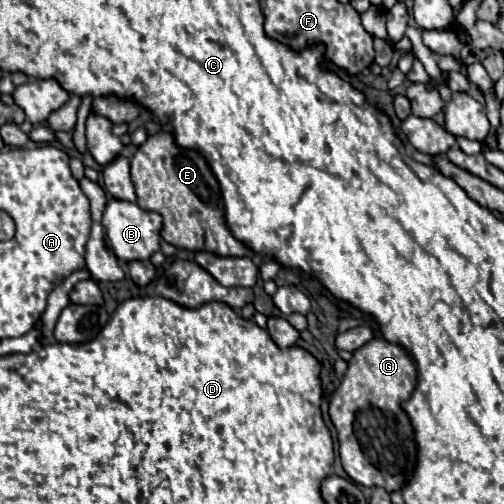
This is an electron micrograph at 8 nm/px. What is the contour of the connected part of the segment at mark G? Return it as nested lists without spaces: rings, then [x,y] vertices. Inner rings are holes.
[[[384,338],[370,340],[358,348],[348,362],[342,384],[330,402],[330,418],[338,430],[342,466],[356,484],[398,492],[412,478],[412,470],[416,468],[414,430],[403,404],[412,396],[416,382],[418,370],[412,356],[400,344],[392,344]]]

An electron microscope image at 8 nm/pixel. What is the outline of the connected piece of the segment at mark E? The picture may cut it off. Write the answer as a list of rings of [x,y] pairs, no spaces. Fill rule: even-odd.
[[[162,130],[148,136],[148,140],[136,150],[130,162],[130,172],[138,206],[154,210],[164,218],[162,238],[168,244],[192,252],[214,252],[216,256],[254,256],[254,252],[238,242],[226,226],[220,184],[210,166],[198,152],[178,146],[172,132]]]

